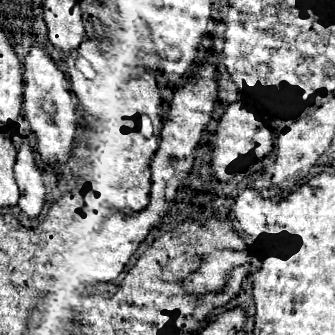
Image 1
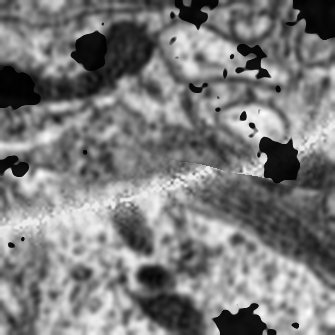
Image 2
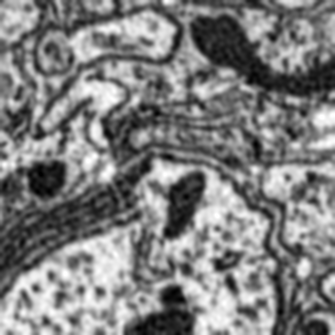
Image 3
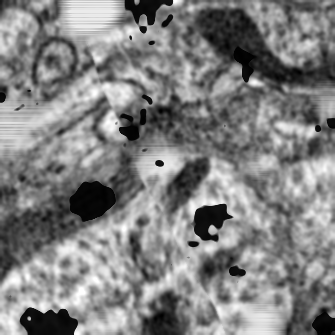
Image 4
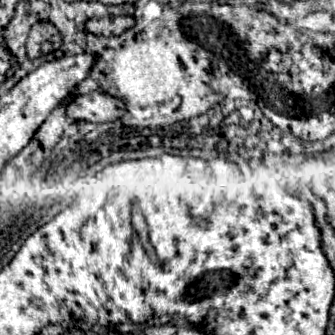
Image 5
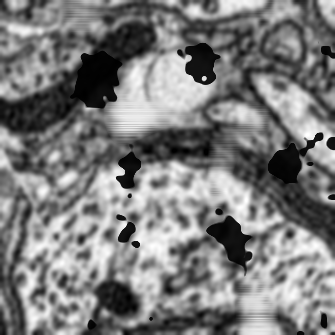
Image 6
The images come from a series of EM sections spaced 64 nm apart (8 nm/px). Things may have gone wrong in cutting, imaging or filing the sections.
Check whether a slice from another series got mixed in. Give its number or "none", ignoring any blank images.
1

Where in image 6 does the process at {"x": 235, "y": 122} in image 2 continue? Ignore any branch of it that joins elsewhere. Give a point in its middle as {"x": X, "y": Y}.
{"x": 235, "y": 112}

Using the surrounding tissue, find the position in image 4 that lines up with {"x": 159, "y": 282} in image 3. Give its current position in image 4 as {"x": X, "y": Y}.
{"x": 150, "y": 285}

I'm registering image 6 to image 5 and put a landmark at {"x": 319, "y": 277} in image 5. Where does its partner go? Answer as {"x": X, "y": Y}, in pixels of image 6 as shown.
{"x": 32, "y": 269}

